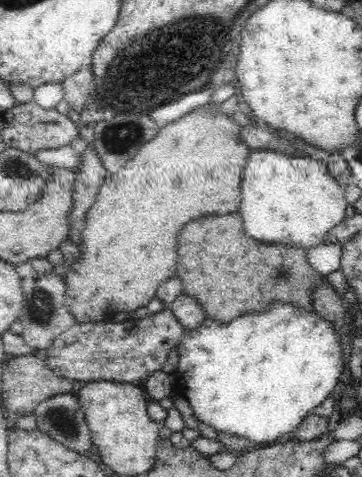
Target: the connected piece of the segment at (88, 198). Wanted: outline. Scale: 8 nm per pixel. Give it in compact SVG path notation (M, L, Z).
M92 144L83 151L82 167L73 185L72 207L70 207L69 224L67 228L72 229L78 223L86 220L86 213L90 210L98 198L98 192L108 176L100 161L97 158L96 151L92 149Z

